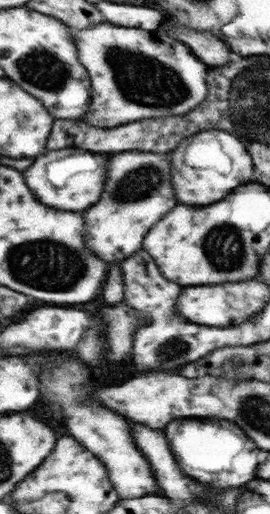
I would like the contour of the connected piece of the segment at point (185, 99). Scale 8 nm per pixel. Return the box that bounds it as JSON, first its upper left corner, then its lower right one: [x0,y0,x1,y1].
[73,21,208,127]

